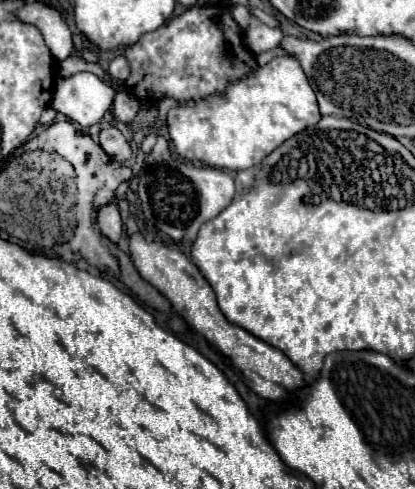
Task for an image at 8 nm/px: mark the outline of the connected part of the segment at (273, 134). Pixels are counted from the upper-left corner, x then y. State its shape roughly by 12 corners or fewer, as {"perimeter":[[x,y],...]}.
{"perimeter":[[276,57],[168,111],[186,161],[240,171],[320,121],[300,63]]}

